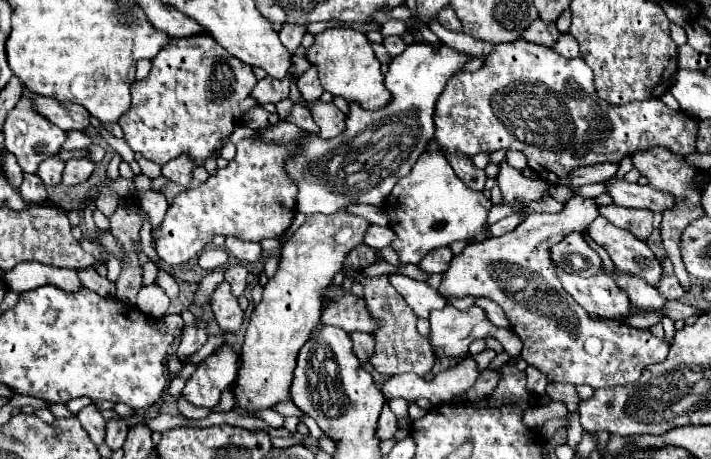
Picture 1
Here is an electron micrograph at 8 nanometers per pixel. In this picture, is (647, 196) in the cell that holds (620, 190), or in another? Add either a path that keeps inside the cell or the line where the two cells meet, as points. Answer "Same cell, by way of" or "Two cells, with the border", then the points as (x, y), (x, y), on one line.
Same cell, by way of (633, 190)

